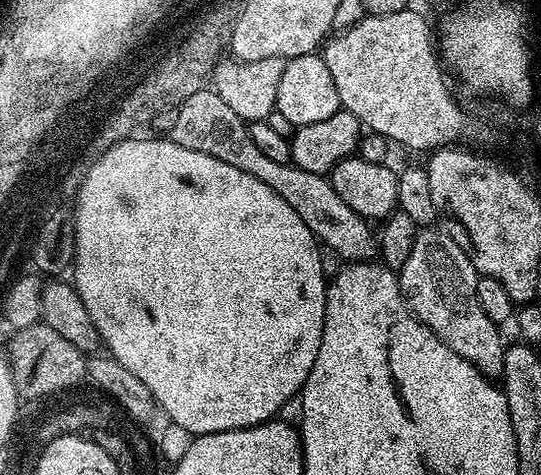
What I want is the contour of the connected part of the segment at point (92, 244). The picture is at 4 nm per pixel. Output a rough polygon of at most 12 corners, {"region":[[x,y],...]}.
{"region":[[170,137],[92,165],[75,292],[192,437],[321,349],[321,244]]}

